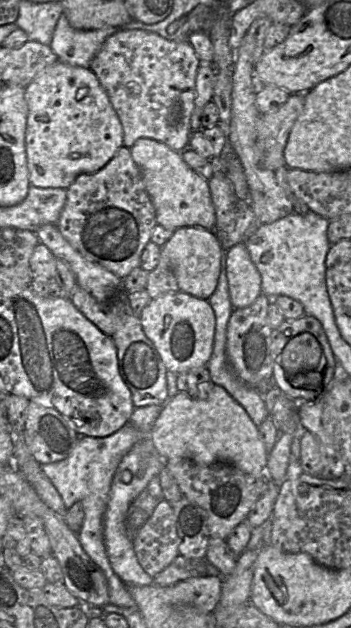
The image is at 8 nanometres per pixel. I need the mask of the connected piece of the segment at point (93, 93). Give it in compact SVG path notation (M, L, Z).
M58 60L25 87L28 107L25 151L29 183L39 188L68 187L75 179L104 167L123 146L123 128L109 97L90 68L71 66Z

